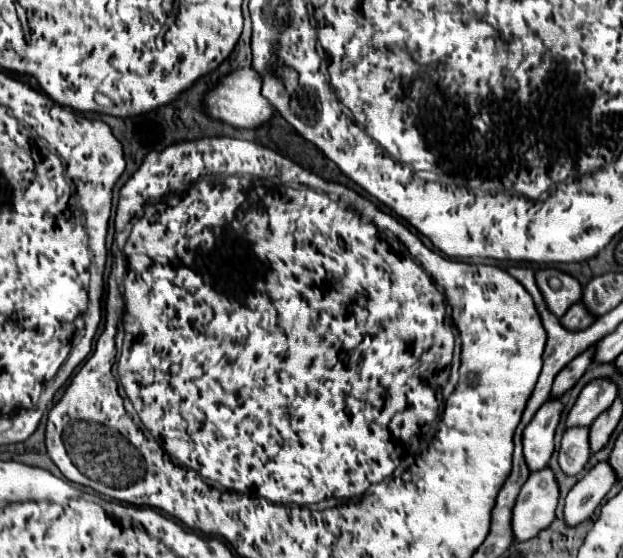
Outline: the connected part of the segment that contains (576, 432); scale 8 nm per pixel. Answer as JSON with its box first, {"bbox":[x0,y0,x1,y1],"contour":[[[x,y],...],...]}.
{"bbox":[559,428,591,476],"contour":[[[571,428],[571,432],[563,434],[559,448],[559,466],[565,476],[575,476],[585,468],[591,456],[587,444],[587,432],[589,428]]]}

